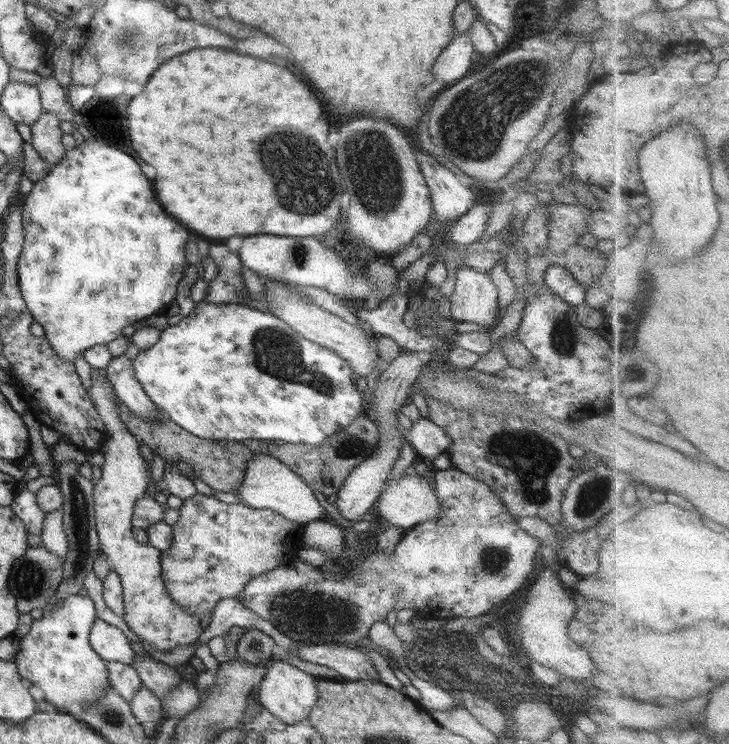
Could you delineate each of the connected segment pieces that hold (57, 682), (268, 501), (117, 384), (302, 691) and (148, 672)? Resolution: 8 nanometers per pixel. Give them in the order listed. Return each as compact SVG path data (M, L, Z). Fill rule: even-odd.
M69 594L63 600L57 600L54 597L43 608L43 614L41 619L33 620L30 631L19 639L20 650L13 661L17 664L20 676L43 691L43 697L51 702L56 710L71 714L81 720L83 708L91 705L103 695L108 681L106 660L98 655L89 643L89 634L97 619L94 601L88 595L79 594Z
M266 453L253 454L235 493L252 509L269 509L292 522L306 524L326 515L313 490L287 464Z
M126 355L112 357L105 370L115 396L136 416L155 421L161 411L148 398L140 382L136 380L132 359Z
M284 661L270 663L259 686L259 704L284 724L298 724L306 720L317 701L315 677Z
M138 655L133 660L133 667L141 678L141 684L149 688L160 700L182 680L177 668Z

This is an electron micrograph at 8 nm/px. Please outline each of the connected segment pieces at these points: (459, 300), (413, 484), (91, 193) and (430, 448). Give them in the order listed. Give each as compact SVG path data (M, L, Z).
M462 265L455 272L455 288L450 298L450 319L475 322L489 331L497 325L498 293L488 273Z
M412 465L407 468L407 471L400 478L387 481L377 501L376 510L378 510L380 517L393 526L405 530L418 524L424 524L428 520L440 518L440 514L444 510L436 498L432 482L428 482L425 477L416 473Z
M89 140L76 145L76 148L66 151L60 162L57 162L48 172L48 176L44 176L33 184L32 191L25 196L22 216L25 237L17 262L17 283L30 314L36 322L43 326L46 340L57 356L64 359L64 362L74 363L74 358L82 356L89 348L96 345L107 345L108 342L123 335L124 328L134 322L144 320L152 314L164 314L174 302L178 282L184 276L184 269L188 265L185 246L190 240L190 232L162 210L162 206L156 200L156 194L152 192L152 182L140 172L138 162L130 154L116 150L114 146L102 144L98 140Z
M423 417L413 422L413 425L404 431L403 436L414 452L432 460L444 453L452 444L444 430L430 419Z

